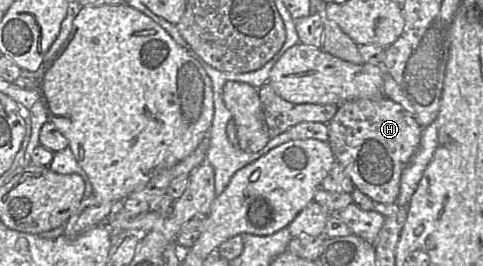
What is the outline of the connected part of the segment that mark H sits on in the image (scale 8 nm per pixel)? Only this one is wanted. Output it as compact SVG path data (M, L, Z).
M355 99L338 105L337 112L328 123L329 140L335 159L362 193L372 200L392 204L398 198L400 178L404 167L409 163L420 144L423 128L401 105L388 99Z

